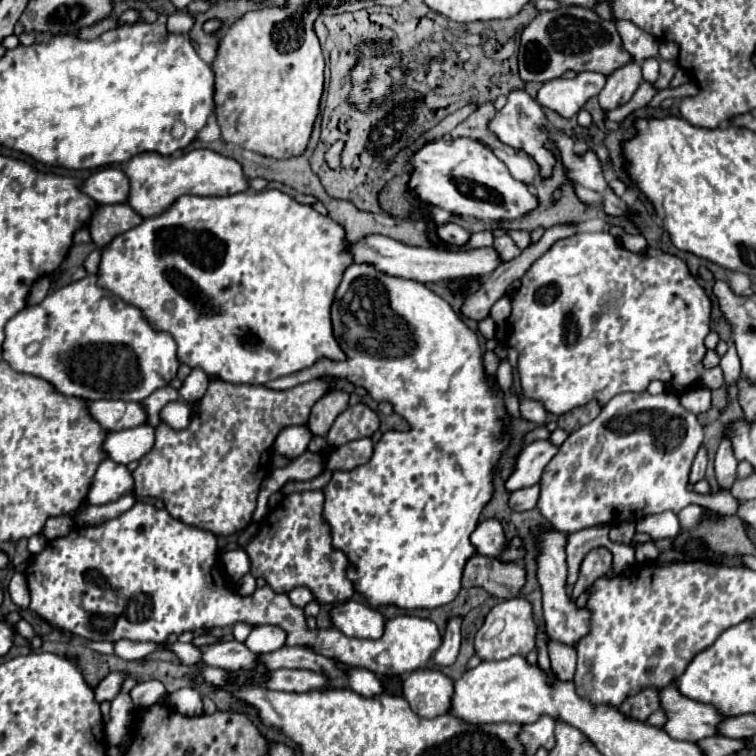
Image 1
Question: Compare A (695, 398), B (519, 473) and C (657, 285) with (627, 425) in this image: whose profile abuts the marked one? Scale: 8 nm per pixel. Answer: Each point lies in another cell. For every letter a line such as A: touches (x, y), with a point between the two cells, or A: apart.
A: touches (685, 407)
B: touches (547, 464)
C: touches (623, 392)

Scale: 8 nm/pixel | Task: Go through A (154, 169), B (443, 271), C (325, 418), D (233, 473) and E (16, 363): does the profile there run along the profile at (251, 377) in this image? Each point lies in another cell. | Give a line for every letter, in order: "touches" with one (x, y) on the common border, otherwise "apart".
A: touches (194, 195)
B: touches (348, 253)
C: apart
D: touches (241, 383)
E: touches (143, 316)

